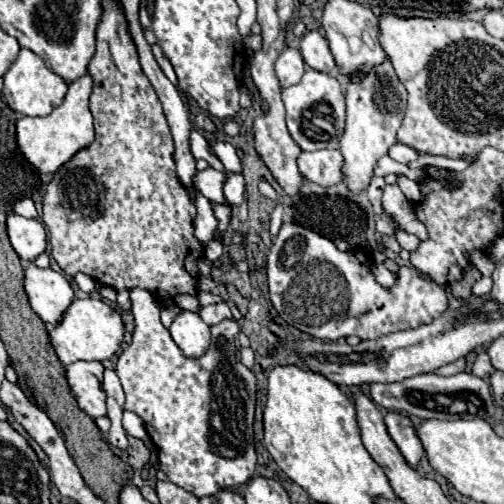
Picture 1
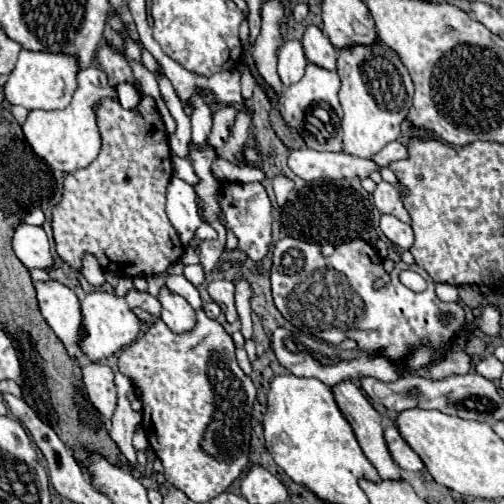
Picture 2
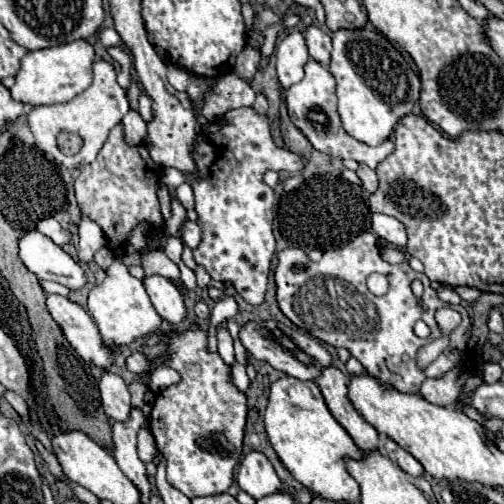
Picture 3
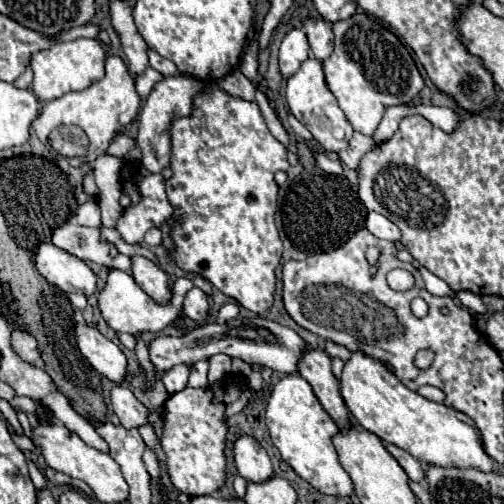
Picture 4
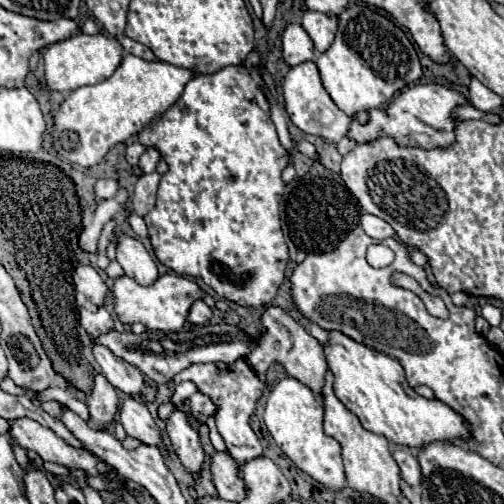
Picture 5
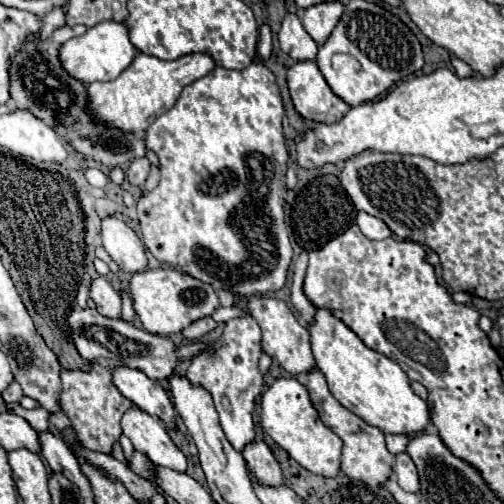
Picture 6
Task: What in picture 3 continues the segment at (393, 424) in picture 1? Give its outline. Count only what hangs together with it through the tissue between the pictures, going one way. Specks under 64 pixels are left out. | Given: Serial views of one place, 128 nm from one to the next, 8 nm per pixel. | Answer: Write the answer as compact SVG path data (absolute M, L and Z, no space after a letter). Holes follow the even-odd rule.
M388 438L388 440L384 442L384 450L386 450L388 458L390 458L392 462L396 462L406 474L410 474L410 476L422 476L422 472L424 472L422 464L420 464L412 454L408 454L404 448L400 448L394 440Z

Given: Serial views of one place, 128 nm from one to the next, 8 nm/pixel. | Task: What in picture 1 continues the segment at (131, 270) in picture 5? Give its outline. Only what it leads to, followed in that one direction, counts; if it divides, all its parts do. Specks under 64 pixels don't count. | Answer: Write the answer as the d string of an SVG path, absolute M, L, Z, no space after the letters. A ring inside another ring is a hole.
M182 310L168 330L186 356L202 356L210 344L210 326L196 312Z

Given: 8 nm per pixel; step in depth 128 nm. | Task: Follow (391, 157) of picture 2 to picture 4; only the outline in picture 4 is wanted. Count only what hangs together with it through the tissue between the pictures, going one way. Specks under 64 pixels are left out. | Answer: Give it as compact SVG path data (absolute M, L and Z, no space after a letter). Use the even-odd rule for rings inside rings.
M308 58L308 60L300 66L300 70L298 70L294 76L288 78L288 84L286 84L286 102L288 102L288 108L290 108L292 116L294 116L298 122L302 122L302 124L312 132L312 136L314 136L326 150L338 152L338 150L344 150L344 148L346 148L348 138L352 136L352 126L350 126L348 118L344 116L344 112L340 110L336 98L332 96L332 92L330 92L328 86L326 86L320 60Z

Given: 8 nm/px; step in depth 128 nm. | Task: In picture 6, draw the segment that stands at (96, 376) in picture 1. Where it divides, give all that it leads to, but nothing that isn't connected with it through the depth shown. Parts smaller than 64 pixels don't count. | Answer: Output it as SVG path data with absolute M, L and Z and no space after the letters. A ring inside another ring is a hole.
M132 408L122 416L122 430L124 436L132 440L134 448L146 454L154 464L186 472L186 456L176 448L158 418L142 412L140 408Z

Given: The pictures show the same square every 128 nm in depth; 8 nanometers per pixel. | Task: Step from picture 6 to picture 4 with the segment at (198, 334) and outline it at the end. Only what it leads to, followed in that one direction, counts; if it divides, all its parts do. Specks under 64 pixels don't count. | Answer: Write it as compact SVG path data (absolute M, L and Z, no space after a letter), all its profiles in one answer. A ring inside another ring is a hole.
M192 288L188 294L186 294L186 298L184 298L184 314L188 316L188 318L192 318L194 322L204 322L206 320L206 316L208 316L208 298L206 298L206 294L202 292L202 290L198 290L198 288Z

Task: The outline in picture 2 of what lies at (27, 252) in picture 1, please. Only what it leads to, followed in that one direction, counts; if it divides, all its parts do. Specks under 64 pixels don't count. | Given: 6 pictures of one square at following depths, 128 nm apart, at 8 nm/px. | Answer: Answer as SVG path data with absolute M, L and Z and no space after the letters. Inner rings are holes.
M20 224L14 232L14 252L18 260L28 268L42 268L46 272L54 270L54 258L50 250L50 242L46 232L40 226L30 226L30 224Z

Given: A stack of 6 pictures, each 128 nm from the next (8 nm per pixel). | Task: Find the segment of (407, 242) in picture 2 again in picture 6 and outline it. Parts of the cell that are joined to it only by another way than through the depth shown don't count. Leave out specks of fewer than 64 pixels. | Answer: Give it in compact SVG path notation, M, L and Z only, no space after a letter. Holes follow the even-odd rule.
M358 212L358 218L356 218L356 224L358 228L362 230L362 234L370 240L384 240L388 236L392 236L390 228L376 216L370 216L366 212Z

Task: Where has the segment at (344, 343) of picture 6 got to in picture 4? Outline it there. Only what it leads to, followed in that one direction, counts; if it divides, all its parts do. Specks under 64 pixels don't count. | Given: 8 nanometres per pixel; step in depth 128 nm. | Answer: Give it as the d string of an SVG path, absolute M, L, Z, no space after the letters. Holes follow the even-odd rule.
M362 350L352 352L350 360L344 364L340 376L340 394L352 418L356 418L362 428L374 432L380 440L410 452L414 458L422 458L436 466L480 468L484 472L498 470L498 466L482 448L480 430L466 414L426 400L418 392L406 388L386 362L374 360Z

